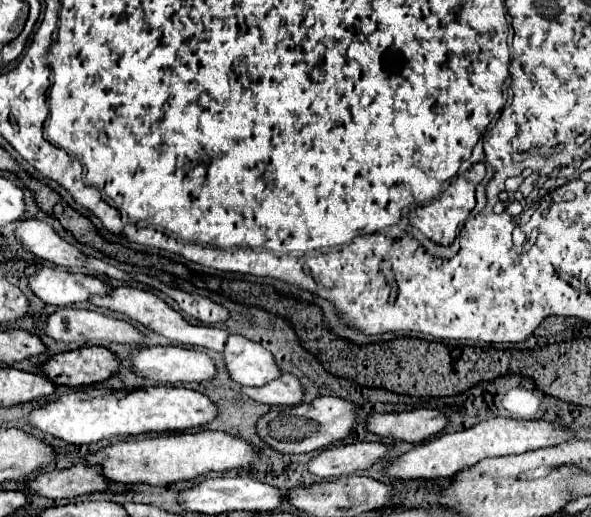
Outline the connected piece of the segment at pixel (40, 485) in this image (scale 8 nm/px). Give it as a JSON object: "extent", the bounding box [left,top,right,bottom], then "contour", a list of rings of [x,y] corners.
{"extent":[30,465,110,501],"contour":[[[74,465],[38,475],[30,489],[54,501],[76,501],[84,495],[106,491],[110,481],[100,473],[100,465]]]}

